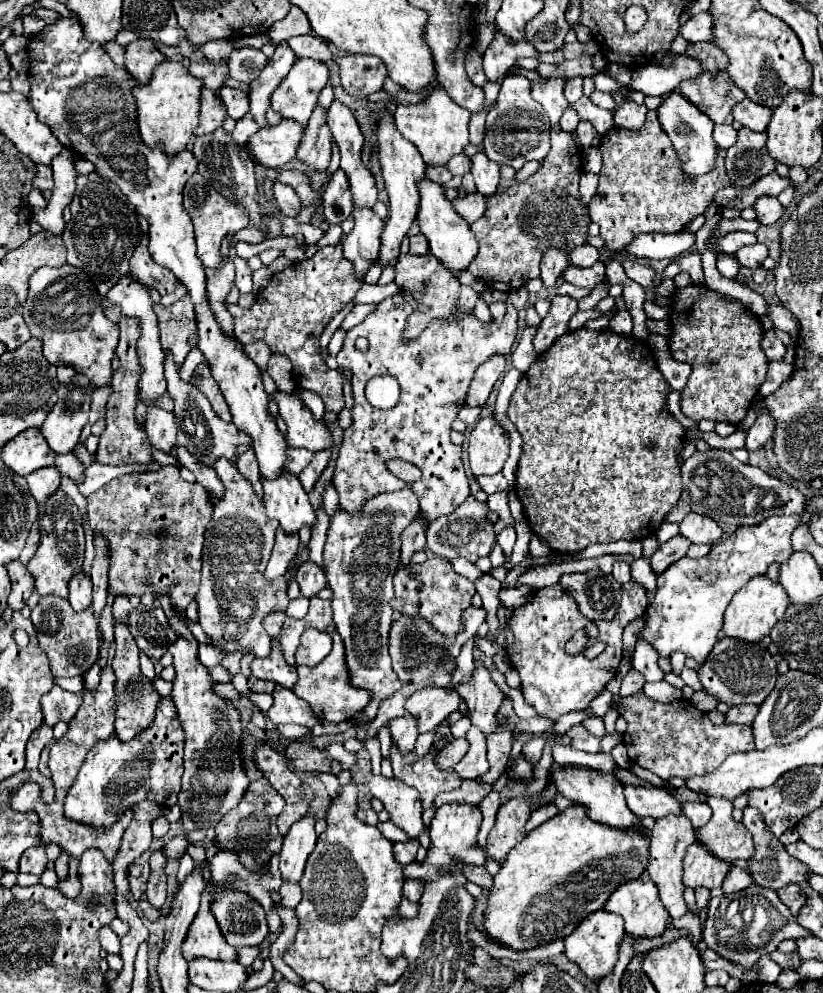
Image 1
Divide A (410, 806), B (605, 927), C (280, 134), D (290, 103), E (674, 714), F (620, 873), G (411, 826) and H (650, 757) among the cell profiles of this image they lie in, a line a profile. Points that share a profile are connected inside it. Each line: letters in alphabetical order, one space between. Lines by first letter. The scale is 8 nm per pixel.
A G
B
C
D
E H
F

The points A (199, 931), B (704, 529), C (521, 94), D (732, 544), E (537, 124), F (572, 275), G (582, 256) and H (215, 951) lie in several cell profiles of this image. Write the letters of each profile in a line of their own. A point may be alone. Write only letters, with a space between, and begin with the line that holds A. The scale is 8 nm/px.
A H
B
C E
D
F
G

